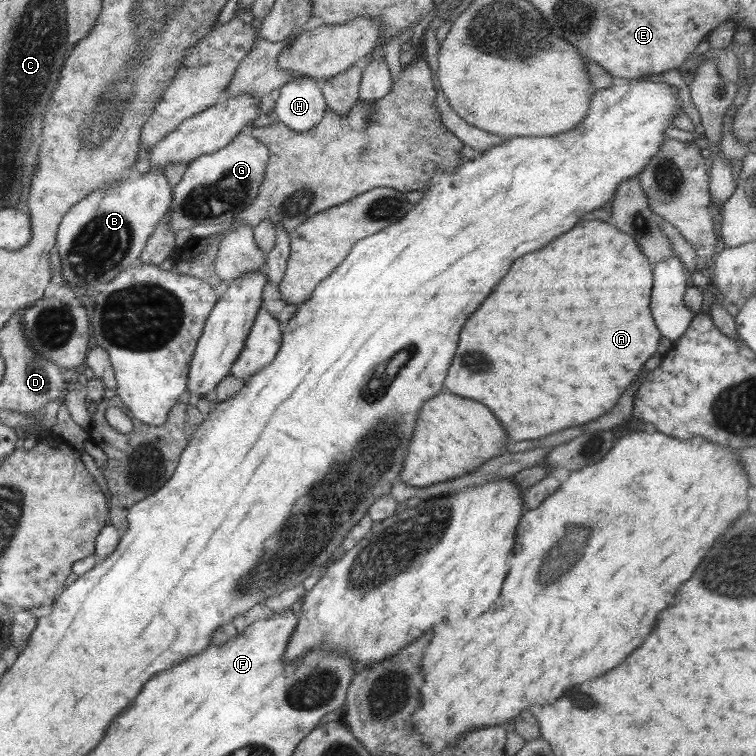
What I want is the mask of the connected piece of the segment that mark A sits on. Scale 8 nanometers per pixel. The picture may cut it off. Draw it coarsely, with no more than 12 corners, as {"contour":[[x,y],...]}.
{"contour":[[611,221],[520,256],[444,386],[514,442],[614,408],[657,353]]}

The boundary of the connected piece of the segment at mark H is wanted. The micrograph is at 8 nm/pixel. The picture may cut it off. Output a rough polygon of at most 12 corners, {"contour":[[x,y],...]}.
{"contour":[[292,78],[270,102],[277,121],[314,128],[327,104],[320,82]]}

